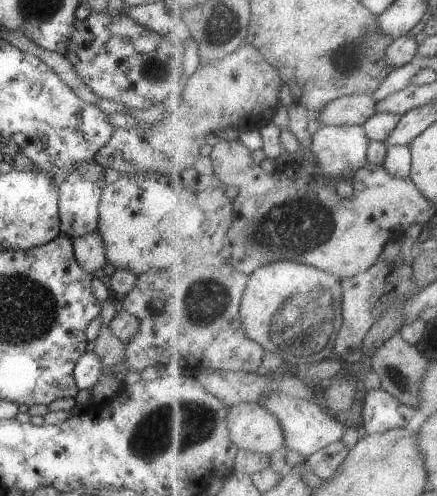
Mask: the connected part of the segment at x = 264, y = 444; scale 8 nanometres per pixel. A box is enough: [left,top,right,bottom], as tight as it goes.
[231,403,287,454]

